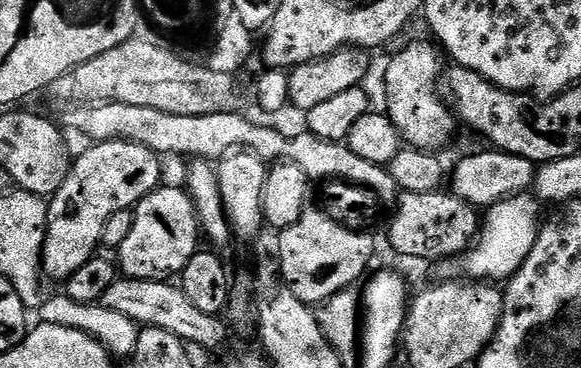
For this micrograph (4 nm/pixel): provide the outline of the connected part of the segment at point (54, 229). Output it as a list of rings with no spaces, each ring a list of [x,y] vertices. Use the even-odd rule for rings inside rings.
[[[101,140],[88,147],[92,148],[86,149],[81,156],[77,155],[73,159],[72,166],[66,174],[66,182],[62,182],[59,190],[47,201],[48,221],[42,250],[42,272],[47,279],[49,276],[57,282],[68,280],[70,274],[74,274],[74,270],[86,266],[86,262],[90,262],[92,257],[97,255],[101,247],[102,230],[106,230],[106,222],[114,218],[114,214],[135,209],[141,198],[148,196],[162,184],[162,160],[154,150],[129,140]]]

